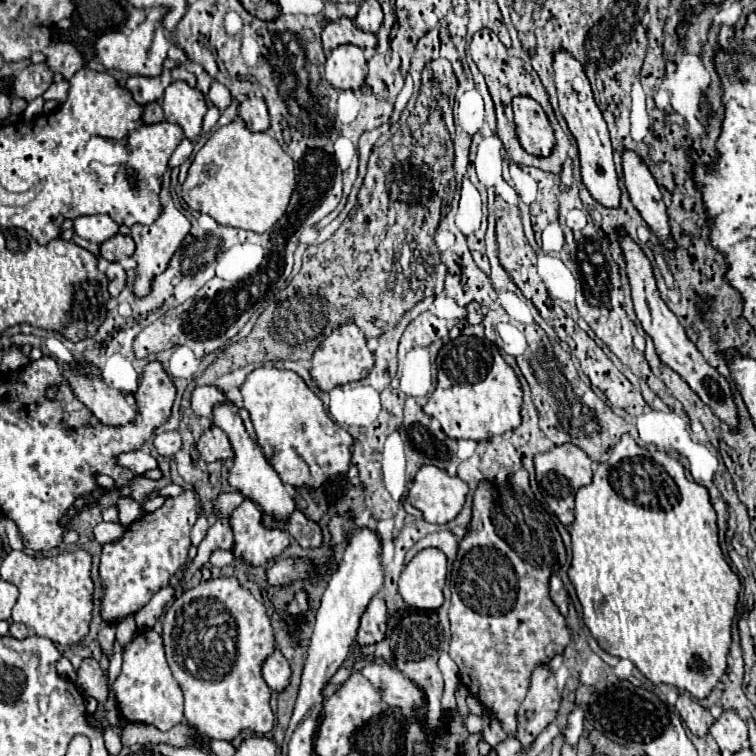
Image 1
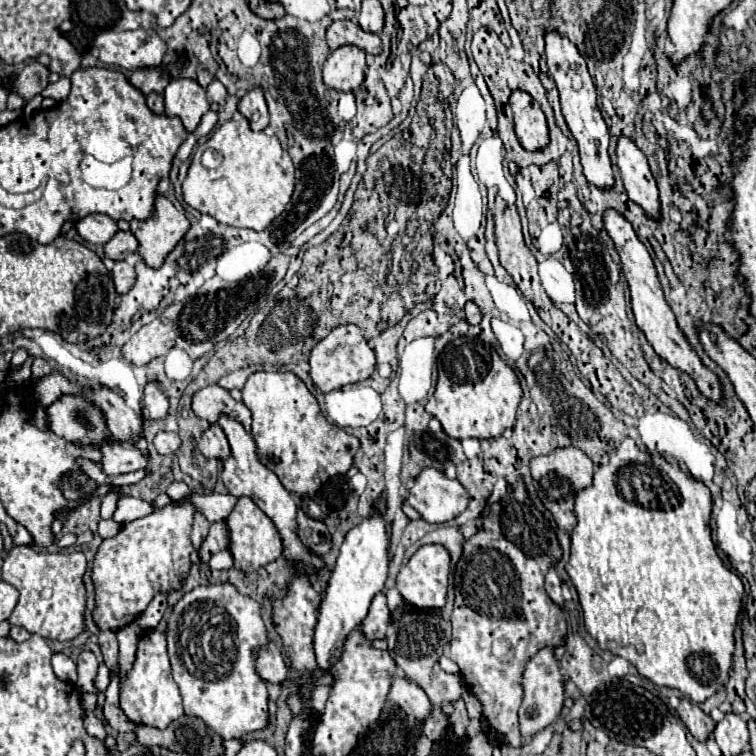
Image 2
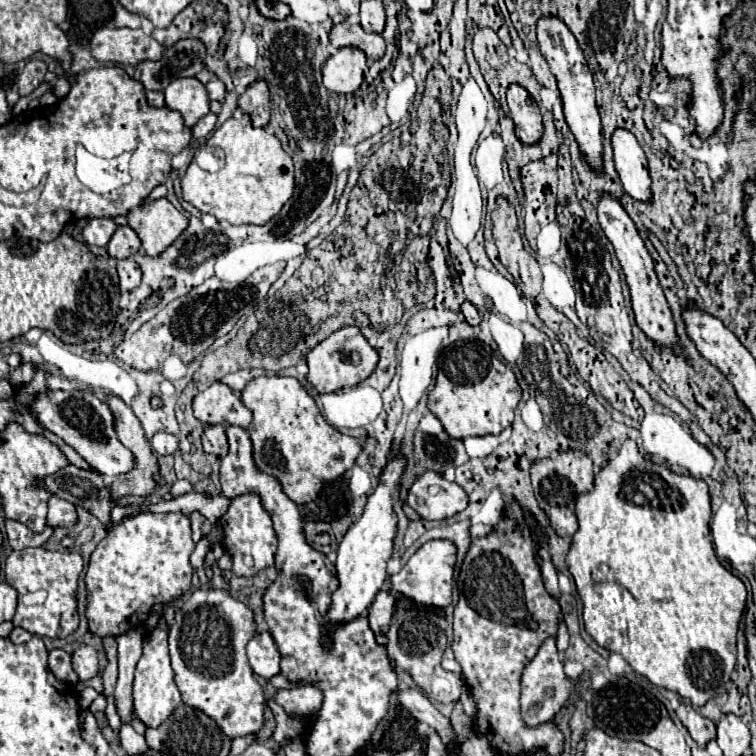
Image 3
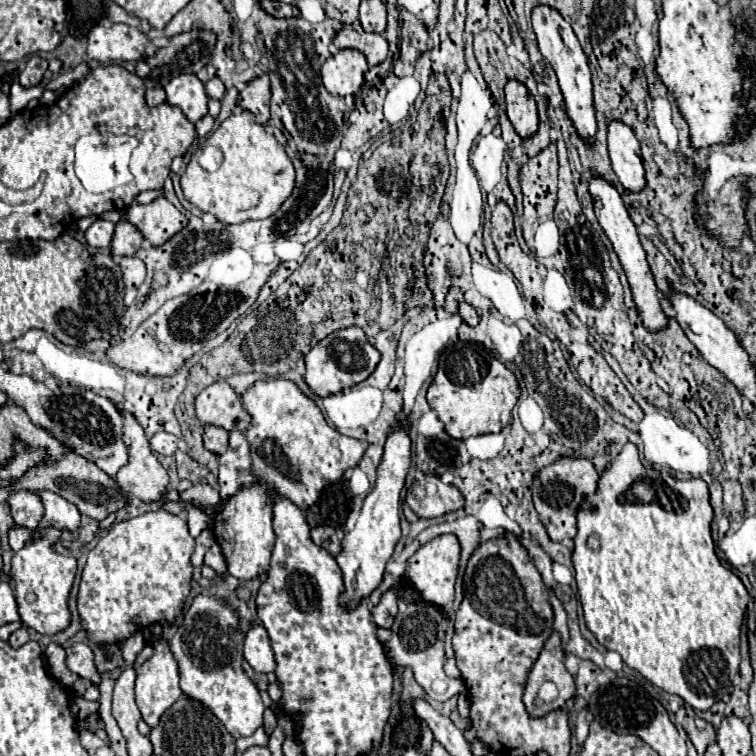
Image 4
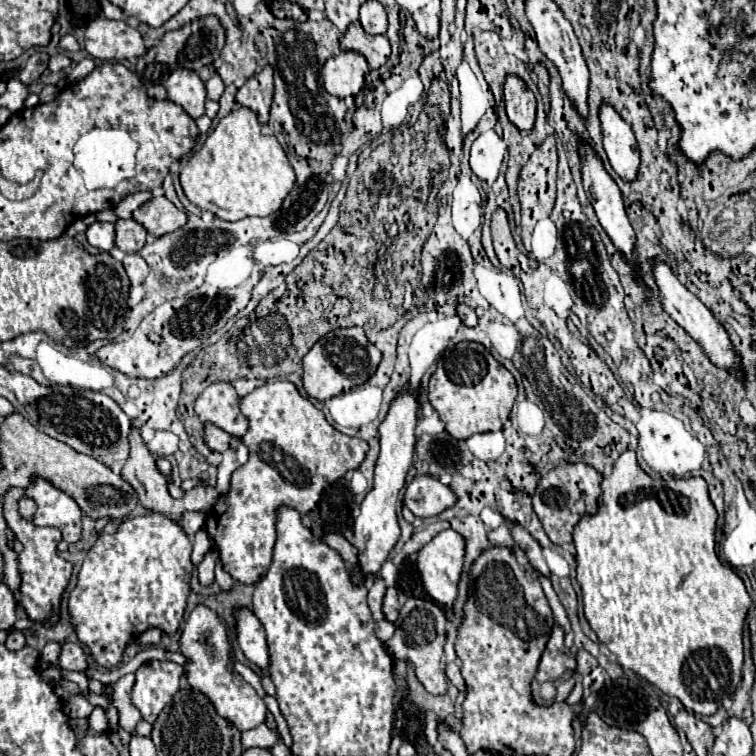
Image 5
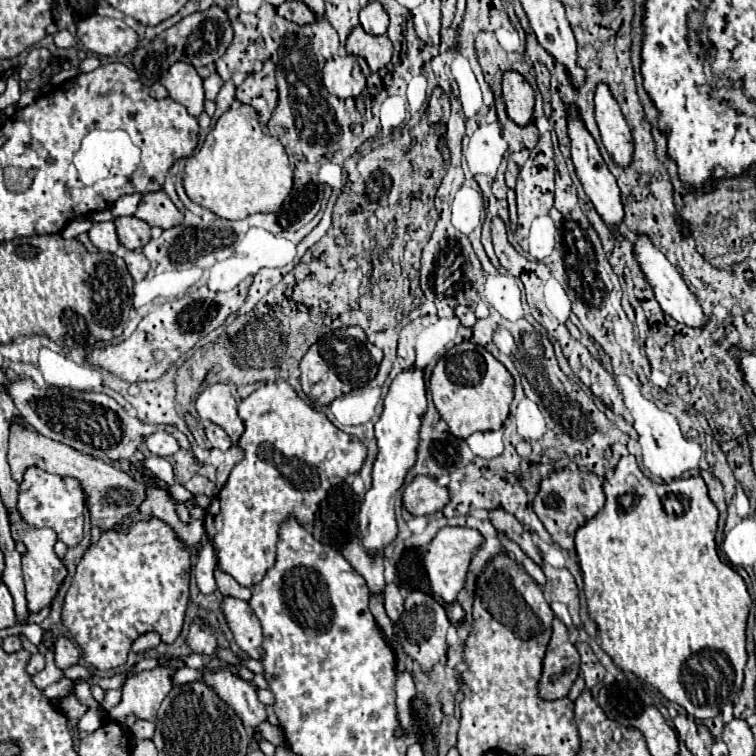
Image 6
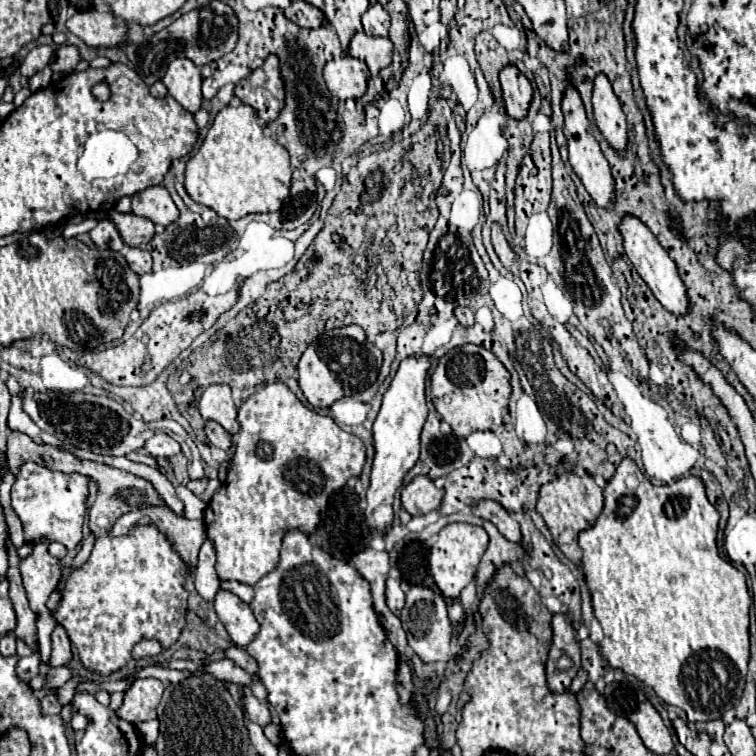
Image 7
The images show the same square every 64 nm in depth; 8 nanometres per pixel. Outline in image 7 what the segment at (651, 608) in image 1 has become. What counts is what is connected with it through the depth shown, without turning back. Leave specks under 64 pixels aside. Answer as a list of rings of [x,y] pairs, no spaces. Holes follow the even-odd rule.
[[[624,458],[620,462],[620,466],[616,468],[614,476],[608,480],[606,488],[604,488],[604,510],[598,516],[598,520],[586,528],[584,532],[578,534],[578,544],[582,548],[582,568],[584,568],[584,576],[586,576],[586,584],[592,596],[592,608],[594,614],[600,622],[600,626],[604,628],[604,640],[600,642],[600,650],[602,654],[608,658],[612,668],[620,668],[626,674],[636,676],[638,680],[642,680],[646,686],[654,688],[654,692],[666,702],[666,704],[674,704],[678,708],[682,708],[688,714],[688,722],[706,722],[706,720],[716,720],[722,716],[722,708],[734,706],[744,690],[744,680],[746,680],[746,668],[748,668],[748,612],[752,608],[752,598],[746,590],[746,578],[742,572],[738,572],[730,562],[722,560],[718,554],[718,546],[716,546],[716,532],[718,532],[718,510],[708,502],[706,498],[706,490],[700,478],[696,476],[688,476],[688,478],[680,478],[678,482],[674,482],[672,486],[662,484],[662,486],[654,486],[636,466],[636,462],[632,458]]]

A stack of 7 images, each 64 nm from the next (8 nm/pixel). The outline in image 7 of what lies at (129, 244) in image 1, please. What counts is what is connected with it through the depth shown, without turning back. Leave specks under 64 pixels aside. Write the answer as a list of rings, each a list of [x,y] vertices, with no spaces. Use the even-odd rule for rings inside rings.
[[[110,210],[108,218],[116,224],[122,240],[132,248],[144,248],[154,236],[154,224],[136,214],[120,214]]]

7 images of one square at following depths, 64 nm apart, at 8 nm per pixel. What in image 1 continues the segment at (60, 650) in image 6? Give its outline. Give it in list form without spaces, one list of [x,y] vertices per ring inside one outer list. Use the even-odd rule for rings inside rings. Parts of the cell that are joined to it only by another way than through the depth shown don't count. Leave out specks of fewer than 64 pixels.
[[[86,658],[78,670],[78,680],[76,680],[78,688],[84,690],[88,696],[96,698],[98,702],[106,702],[108,700],[108,676],[104,674],[104,670],[100,668],[100,664],[94,658]]]

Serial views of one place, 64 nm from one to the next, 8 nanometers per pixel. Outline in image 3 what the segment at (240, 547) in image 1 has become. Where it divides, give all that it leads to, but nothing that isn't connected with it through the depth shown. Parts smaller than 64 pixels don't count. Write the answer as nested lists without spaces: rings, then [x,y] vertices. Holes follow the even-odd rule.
[[[244,494],[232,500],[228,512],[218,520],[222,532],[224,532],[224,550],[232,556],[232,572],[238,576],[254,576],[262,568],[268,568],[274,564],[276,556],[276,535],[273,523],[270,521],[268,512],[262,508],[258,496]]]

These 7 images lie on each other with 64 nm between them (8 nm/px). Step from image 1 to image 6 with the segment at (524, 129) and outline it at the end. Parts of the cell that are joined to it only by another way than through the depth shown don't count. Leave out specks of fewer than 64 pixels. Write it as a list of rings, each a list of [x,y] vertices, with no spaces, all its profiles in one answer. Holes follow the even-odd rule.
[[[506,72],[502,80],[502,90],[510,120],[514,120],[518,126],[528,126],[534,112],[532,86],[518,72]]]

